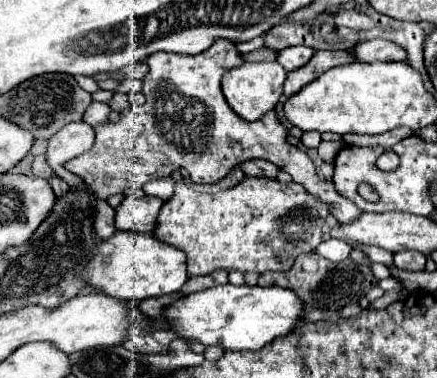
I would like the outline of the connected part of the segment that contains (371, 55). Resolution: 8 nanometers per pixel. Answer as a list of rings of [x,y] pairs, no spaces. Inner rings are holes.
[[[382,38],[362,42],[362,44],[358,44],[356,48],[352,48],[352,52],[354,52],[354,54],[358,56],[358,60],[362,60],[362,62],[408,60],[408,54],[406,54],[406,50],[404,50],[402,46],[398,46],[398,44],[394,44],[394,42],[388,42],[388,40],[382,40]]]

